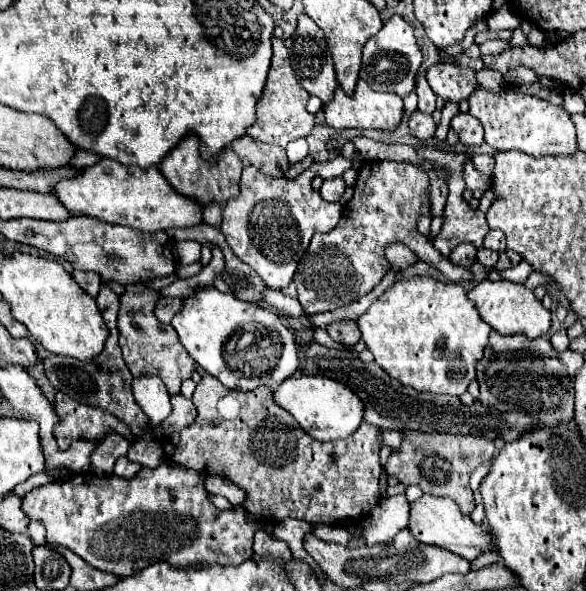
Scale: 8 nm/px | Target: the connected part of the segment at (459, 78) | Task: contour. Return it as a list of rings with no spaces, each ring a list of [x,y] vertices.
[[[437,63],[429,67],[427,79],[435,95],[443,97],[445,101],[461,101],[475,91],[475,73],[453,63]]]

